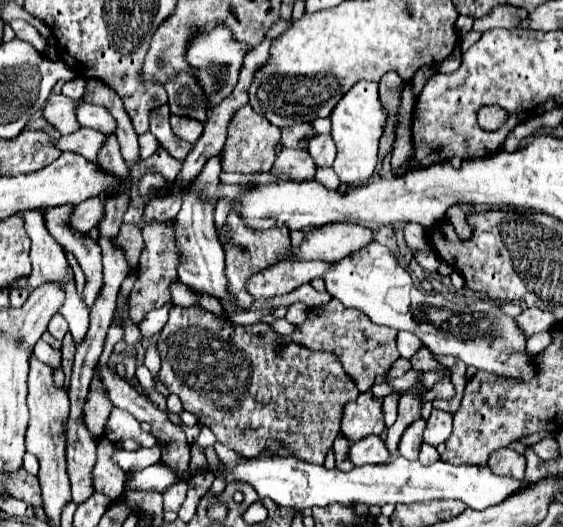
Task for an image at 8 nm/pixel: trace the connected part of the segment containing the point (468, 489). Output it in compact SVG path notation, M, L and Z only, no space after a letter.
M274 457L274 459L250 459L246 465L238 465L232 471L222 463L216 477L224 477L226 483L246 481L250 483L260 499L268 497L278 505L304 511L306 507L326 507L330 503L340 503L346 507L352 505L386 505L386 503L424 503L432 499L460 499L470 509L484 509L486 497L488 505L496 505L502 499L510 497L524 485L512 477L498 477L490 469L480 469L474 465L452 465L438 459L432 465L422 465L420 461L408 461L396 457L394 461L382 465L364 465L354 467L344 473L338 469L326 469L324 465L314 465L300 461L296 457Z

